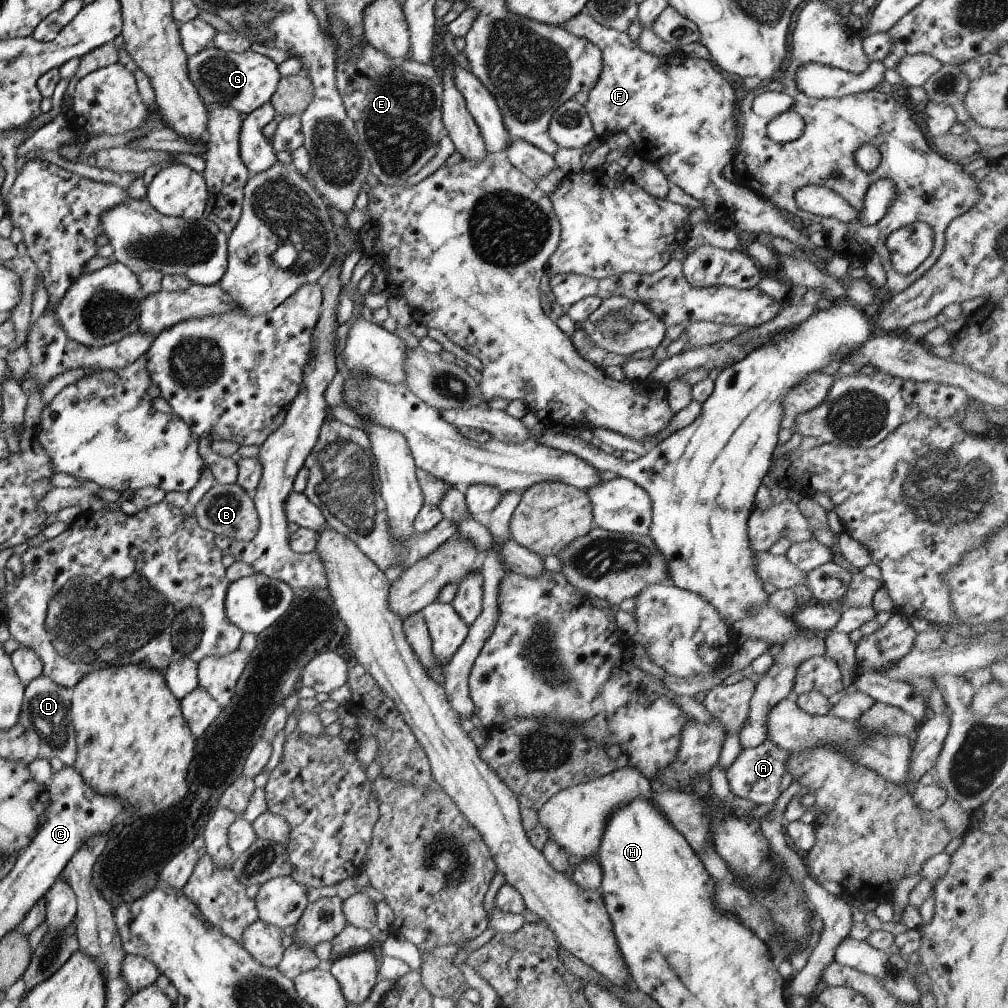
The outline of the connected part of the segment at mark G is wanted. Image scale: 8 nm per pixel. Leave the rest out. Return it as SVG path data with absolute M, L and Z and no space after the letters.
M211 44L193 56L187 55L186 68L187 78L204 105L219 104L235 110L240 116L253 113L268 102L280 78L276 65L261 54L249 49L241 53L222 52Z

